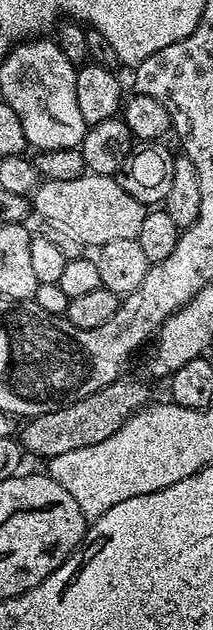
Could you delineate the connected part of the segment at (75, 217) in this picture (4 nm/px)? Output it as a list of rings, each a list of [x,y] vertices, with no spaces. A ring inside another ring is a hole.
[[[85,174],[70,182],[43,181],[31,193],[31,211],[41,216],[41,221],[62,226],[69,234],[74,234],[78,242],[89,249],[99,250],[106,242],[118,242],[121,238],[134,240],[138,230],[142,230],[142,218],[146,206],[138,202],[111,176]]]

